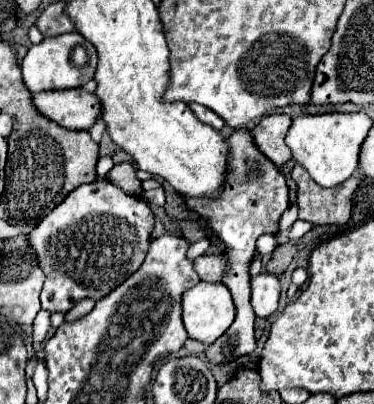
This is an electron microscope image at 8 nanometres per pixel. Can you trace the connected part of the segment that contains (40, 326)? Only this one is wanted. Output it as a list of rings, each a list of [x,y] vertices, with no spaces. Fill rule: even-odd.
[[[40,310],[35,318],[35,323],[33,323],[33,348],[37,359],[44,359],[42,343],[47,331],[51,329],[50,317],[50,312]]]

